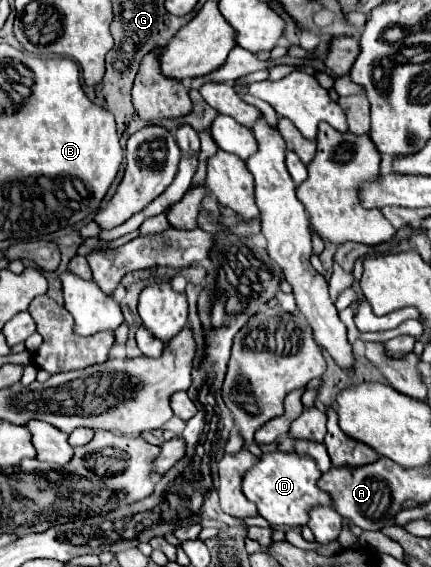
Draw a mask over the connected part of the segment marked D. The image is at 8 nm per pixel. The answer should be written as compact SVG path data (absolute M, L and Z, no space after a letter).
M270 452L264 454L260 462L246 472L242 480L242 492L258 506L260 516L266 518L272 526L306 526L308 512L312 508L334 506L330 494L318 488L318 478L320 470L312 458L300 454Z

